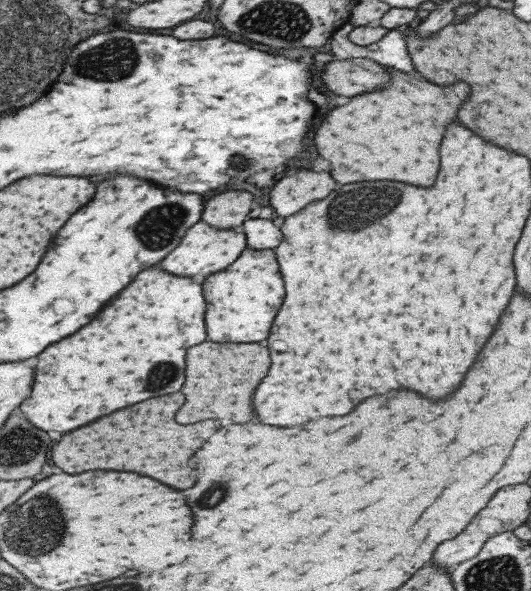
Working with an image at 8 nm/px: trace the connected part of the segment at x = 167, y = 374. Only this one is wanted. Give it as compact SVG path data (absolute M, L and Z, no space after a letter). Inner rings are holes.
M152 266L152 270L144 270L144 274L140 274L140 278L136 278L132 286L124 290L124 294L102 310L96 320L80 330L80 334L60 340L56 346L50 346L38 356L36 390L32 390L32 398L23 402L20 411L28 414L28 418L32 418L32 422L46 432L54 430L66 434L102 418L104 414L112 414L154 396L180 392L186 382L188 348L208 340L204 318L206 298L202 294L202 284L198 284L194 278L168 274L156 266Z

